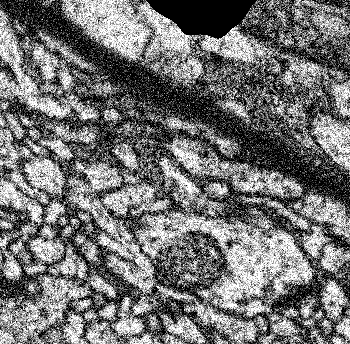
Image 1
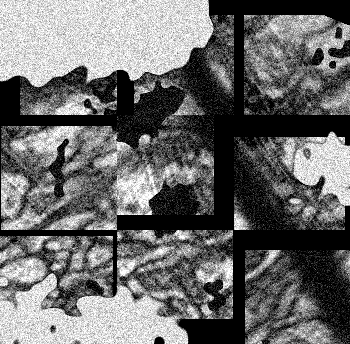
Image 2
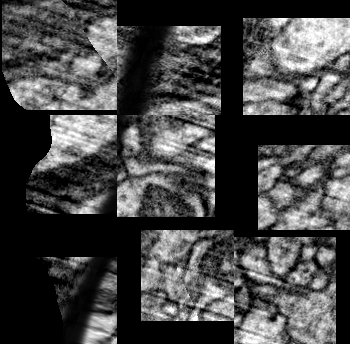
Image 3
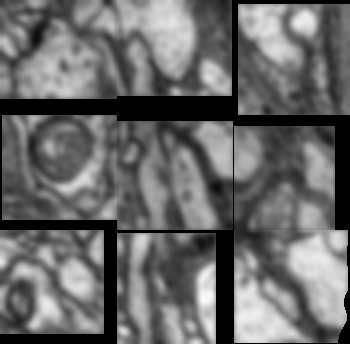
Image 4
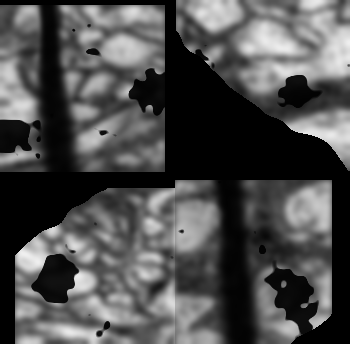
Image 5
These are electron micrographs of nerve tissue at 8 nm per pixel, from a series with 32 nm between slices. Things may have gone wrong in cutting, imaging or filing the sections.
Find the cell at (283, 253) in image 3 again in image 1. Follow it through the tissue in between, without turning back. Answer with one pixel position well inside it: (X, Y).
(48, 252)

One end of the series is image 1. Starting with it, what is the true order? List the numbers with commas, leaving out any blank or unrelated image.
1, 4, 5, 2, 3

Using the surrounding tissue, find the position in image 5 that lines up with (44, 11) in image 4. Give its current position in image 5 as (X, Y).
(138, 306)

